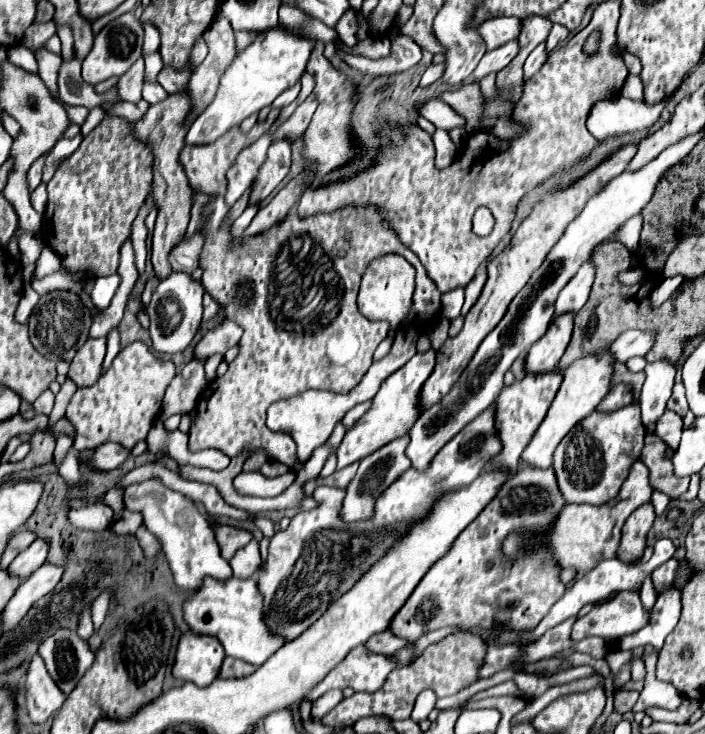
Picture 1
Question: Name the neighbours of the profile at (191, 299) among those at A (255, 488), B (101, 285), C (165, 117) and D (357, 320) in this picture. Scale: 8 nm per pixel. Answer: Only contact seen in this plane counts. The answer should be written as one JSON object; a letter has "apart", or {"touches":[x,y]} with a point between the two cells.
{"A":"apart","B":"apart","C":{"touches":[166,275]},"D":{"touches":[203,284]}}

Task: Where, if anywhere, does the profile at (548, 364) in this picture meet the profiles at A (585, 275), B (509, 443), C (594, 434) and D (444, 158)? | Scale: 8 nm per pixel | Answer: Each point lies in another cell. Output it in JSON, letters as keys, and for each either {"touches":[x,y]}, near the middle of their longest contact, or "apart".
{"A":{"touches":[563,314]},"B":{"touches":[541,372]},"C":"apart","D":"apart"}

